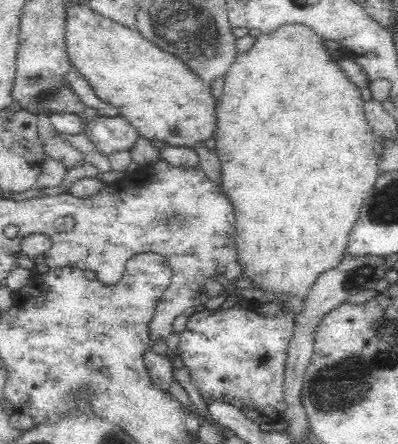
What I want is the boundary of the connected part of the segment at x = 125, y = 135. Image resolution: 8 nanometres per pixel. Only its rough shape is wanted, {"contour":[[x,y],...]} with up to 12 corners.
{"contour":[[122,115],[88,119],[84,133],[104,155],[138,140]]}

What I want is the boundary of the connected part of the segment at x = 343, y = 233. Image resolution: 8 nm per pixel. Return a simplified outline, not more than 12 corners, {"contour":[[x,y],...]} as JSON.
{"contour":[[306,24],[216,105],[245,285],[304,300],[379,175]]}

